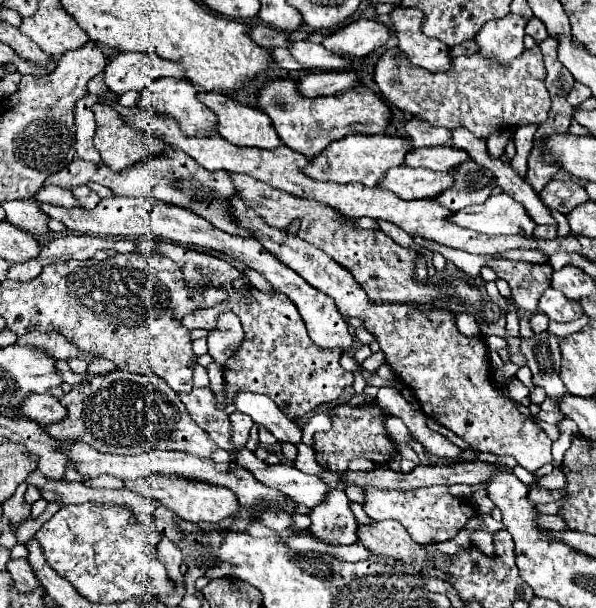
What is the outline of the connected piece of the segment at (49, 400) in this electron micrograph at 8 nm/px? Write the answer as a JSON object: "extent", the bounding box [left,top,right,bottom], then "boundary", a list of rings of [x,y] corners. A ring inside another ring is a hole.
{"extent":[20,395,66,425],"boundary":[[[28,395],[24,405],[20,407],[20,413],[34,419],[40,425],[48,425],[48,423],[58,423],[62,419],[66,419],[66,407],[62,407],[62,403],[52,397],[52,395]]]}

